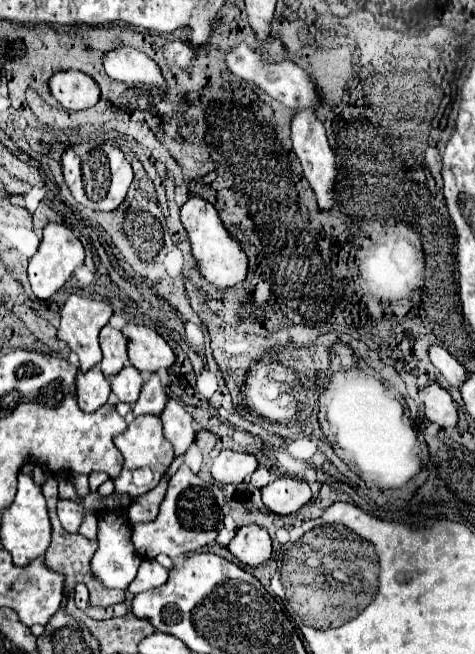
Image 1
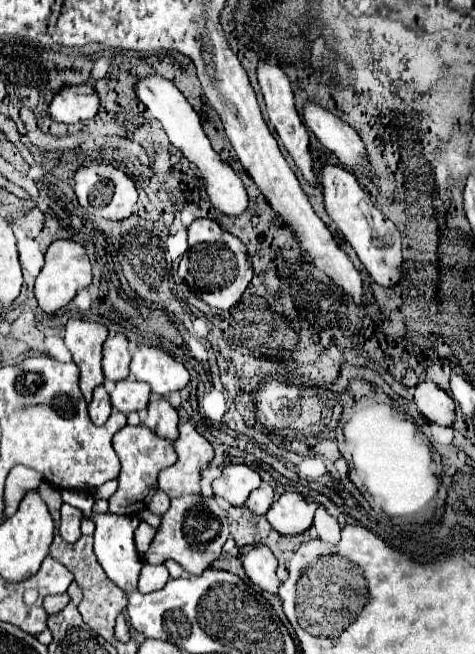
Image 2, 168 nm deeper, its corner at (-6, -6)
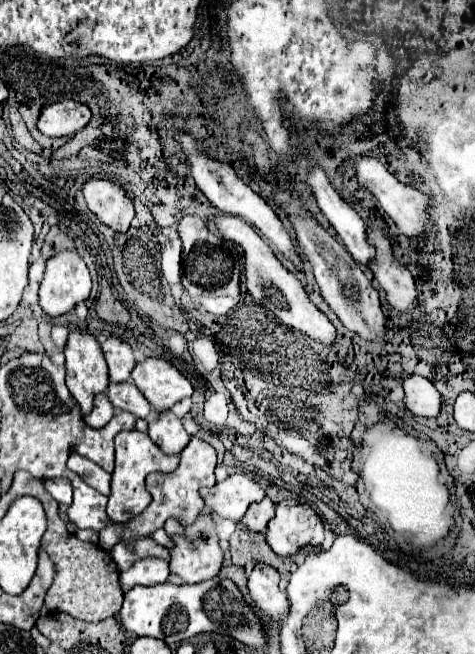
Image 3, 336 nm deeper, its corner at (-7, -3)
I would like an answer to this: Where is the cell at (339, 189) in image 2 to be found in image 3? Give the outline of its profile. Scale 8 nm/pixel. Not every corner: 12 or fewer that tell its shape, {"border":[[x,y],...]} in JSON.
{"border":[[368,227],[370,271],[400,313],[420,305],[410,271],[394,259],[386,231]]}

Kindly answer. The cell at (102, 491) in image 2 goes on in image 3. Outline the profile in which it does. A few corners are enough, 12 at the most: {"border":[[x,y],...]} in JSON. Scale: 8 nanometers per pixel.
{"border":[[70,455],[67,467],[90,487],[108,495],[110,473],[94,461]]}

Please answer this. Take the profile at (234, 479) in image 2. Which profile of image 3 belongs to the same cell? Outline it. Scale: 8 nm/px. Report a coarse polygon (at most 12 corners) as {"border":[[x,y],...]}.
{"border":[[236,473],[200,489],[206,509],[240,521],[264,489]]}

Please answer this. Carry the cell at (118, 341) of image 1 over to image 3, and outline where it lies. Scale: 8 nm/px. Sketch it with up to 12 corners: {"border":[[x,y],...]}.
{"border":[[118,337],[102,343],[110,381],[130,379],[134,355]]}

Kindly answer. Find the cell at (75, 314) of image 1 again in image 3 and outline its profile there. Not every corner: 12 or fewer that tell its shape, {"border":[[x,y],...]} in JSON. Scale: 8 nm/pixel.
{"border":[[74,329],[66,385],[82,415],[108,389],[108,367],[94,335]]}

